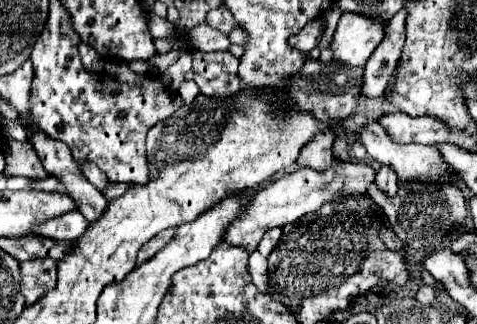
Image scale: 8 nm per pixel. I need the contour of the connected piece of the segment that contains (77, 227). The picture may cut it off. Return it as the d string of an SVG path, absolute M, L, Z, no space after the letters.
M65 212L55 220L47 220L47 224L39 224L33 234L51 238L51 240L75 240L87 230L87 220L81 212Z

